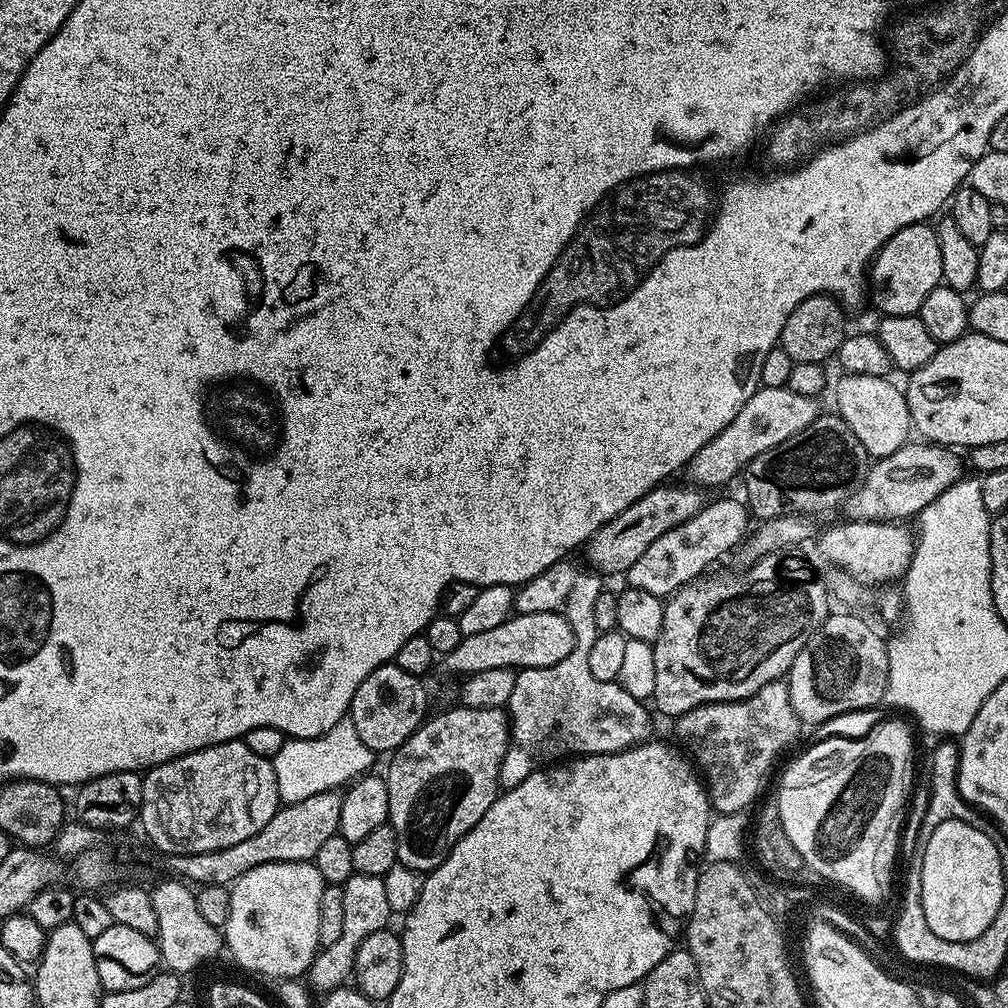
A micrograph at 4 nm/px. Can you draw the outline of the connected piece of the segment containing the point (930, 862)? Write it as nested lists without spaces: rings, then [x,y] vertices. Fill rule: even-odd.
[[[944,824],[940,832],[930,834],[930,842],[926,842],[919,859],[924,867],[920,892],[924,895],[927,922],[940,936],[967,942],[968,936],[976,936],[992,920],[996,904],[1000,905],[1000,860],[996,860],[996,848],[980,832],[964,828],[964,824]]]

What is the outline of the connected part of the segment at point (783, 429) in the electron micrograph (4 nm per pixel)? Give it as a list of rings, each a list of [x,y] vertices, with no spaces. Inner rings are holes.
[[[786,386],[757,388],[750,402],[746,402],[746,406],[742,406],[742,410],[734,414],[734,422],[730,422],[730,426],[726,426],[722,434],[710,438],[710,442],[706,442],[706,446],[702,446],[698,454],[694,454],[686,469],[686,475],[689,476],[687,479],[693,485],[703,486],[705,489],[712,488],[715,484],[728,484],[735,476],[737,479],[749,462],[758,458],[758,454],[786,442],[786,438],[798,434],[798,430],[806,430],[806,426],[810,426],[810,422],[821,415],[822,408],[816,403],[813,397],[794,394],[794,390]]]

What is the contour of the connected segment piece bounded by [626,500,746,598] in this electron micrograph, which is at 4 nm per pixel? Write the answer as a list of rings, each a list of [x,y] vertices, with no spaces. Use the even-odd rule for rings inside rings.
[[[716,500],[713,504],[712,501],[705,503],[704,508],[698,510],[698,514],[694,514],[694,518],[690,518],[690,522],[682,522],[682,526],[674,526],[674,530],[666,530],[666,534],[662,534],[662,538],[657,538],[642,553],[642,558],[638,558],[638,562],[634,562],[634,566],[630,566],[630,570],[626,574],[627,587],[646,590],[646,594],[667,598],[684,585],[691,584],[693,580],[703,577],[711,569],[708,567],[719,556],[726,555],[733,547],[732,552],[745,539],[744,512],[746,516],[746,508],[741,501],[740,504],[736,500]]]

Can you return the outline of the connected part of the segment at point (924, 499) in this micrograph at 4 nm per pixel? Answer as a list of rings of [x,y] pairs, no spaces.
[[[907,442],[896,452],[869,465],[864,483],[844,504],[851,521],[898,522],[910,514],[919,515],[942,490],[963,477],[964,462],[957,451],[931,442],[919,443]]]

